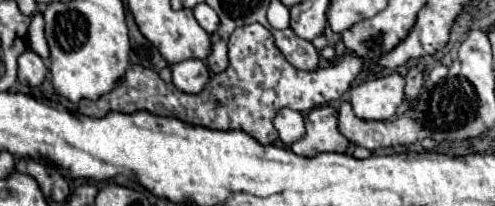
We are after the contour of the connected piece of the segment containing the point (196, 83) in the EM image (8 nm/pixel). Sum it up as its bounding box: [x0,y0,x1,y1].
[171,58,209,94]

